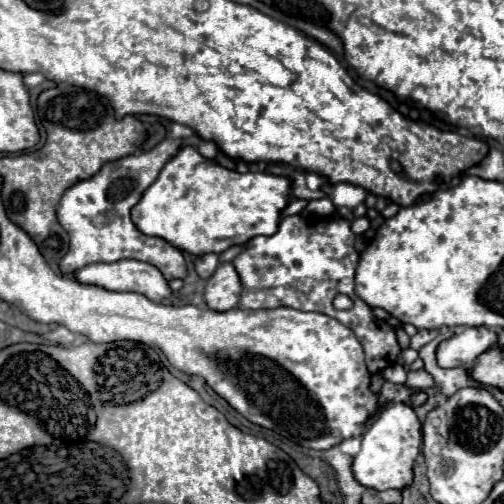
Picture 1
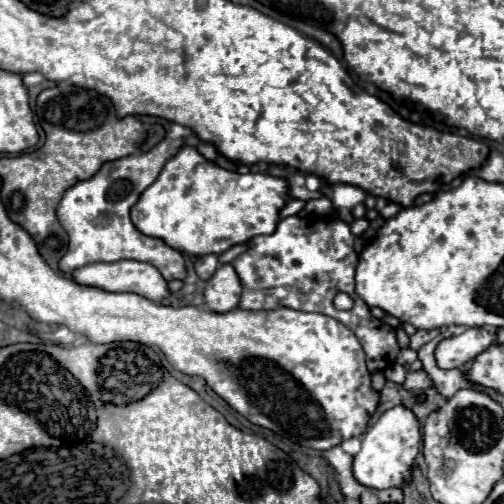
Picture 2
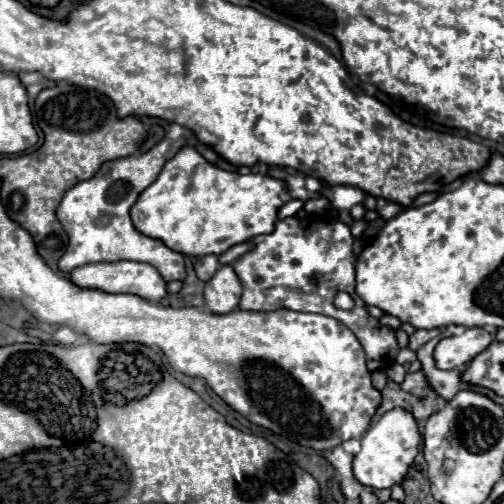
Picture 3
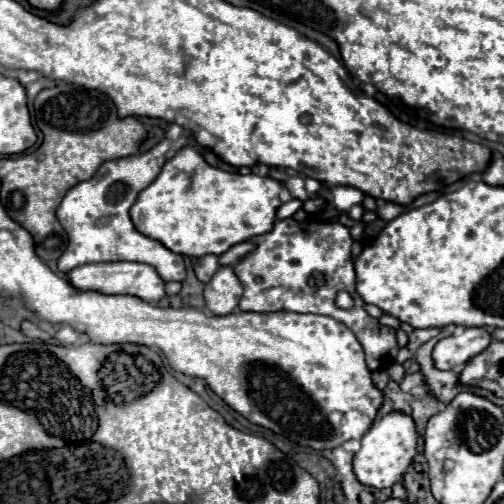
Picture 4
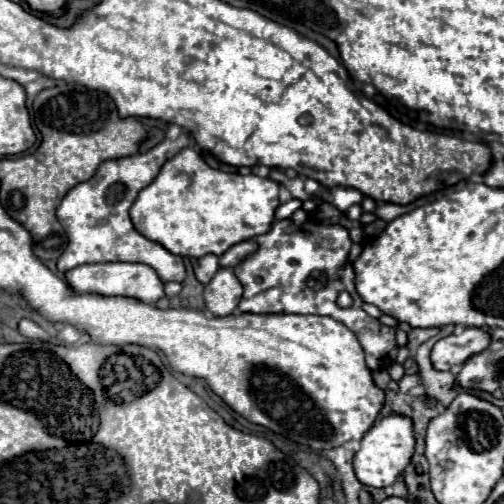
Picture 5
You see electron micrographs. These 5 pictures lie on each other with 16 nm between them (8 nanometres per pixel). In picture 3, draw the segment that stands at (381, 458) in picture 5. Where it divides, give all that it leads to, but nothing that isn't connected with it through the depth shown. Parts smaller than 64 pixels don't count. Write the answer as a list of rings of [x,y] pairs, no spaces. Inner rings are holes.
[[[404,408],[388,410],[362,436],[362,450],[354,456],[356,480],[360,484],[376,488],[376,490],[402,484],[408,476],[408,468],[412,466],[412,462],[418,454],[420,440],[422,440],[422,436],[418,432],[418,422],[412,412],[408,412]]]

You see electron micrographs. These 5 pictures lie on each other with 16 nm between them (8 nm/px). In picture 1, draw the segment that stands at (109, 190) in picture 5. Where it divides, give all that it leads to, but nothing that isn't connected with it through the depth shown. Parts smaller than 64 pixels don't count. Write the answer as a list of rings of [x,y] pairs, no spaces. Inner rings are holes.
[[[164,138],[148,152],[130,154],[116,162],[104,164],[98,174],[74,184],[64,192],[58,204],[58,222],[70,236],[70,250],[60,260],[62,274],[74,274],[76,270],[96,262],[118,262],[124,258],[134,258],[154,264],[166,280],[186,278],[186,262],[182,252],[158,236],[142,234],[130,220],[130,210],[140,202],[146,188],[156,180],[164,164],[176,156],[178,150],[178,138]]]

